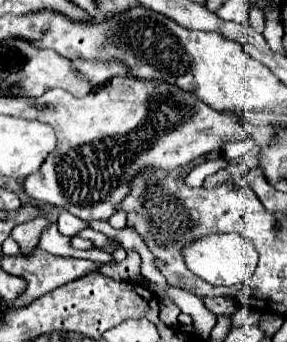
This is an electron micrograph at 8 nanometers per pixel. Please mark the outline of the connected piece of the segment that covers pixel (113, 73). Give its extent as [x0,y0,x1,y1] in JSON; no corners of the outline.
[73,59,127,87]

